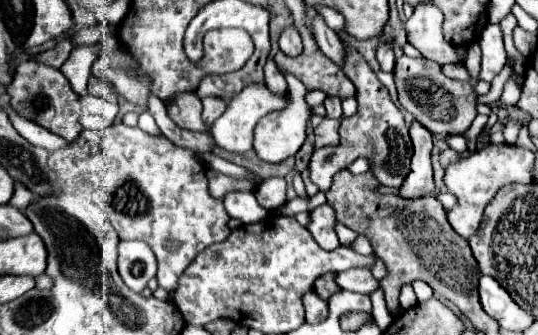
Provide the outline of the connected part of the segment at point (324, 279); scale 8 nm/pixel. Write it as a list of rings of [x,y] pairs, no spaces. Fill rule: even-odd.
[[[328,272],[328,274],[324,274],[324,276],[320,276],[320,278],[316,280],[314,290],[318,292],[318,296],[322,296],[324,300],[328,300],[328,298],[330,298],[334,292],[338,292],[340,288],[338,288],[336,282],[334,282],[334,274]]]

